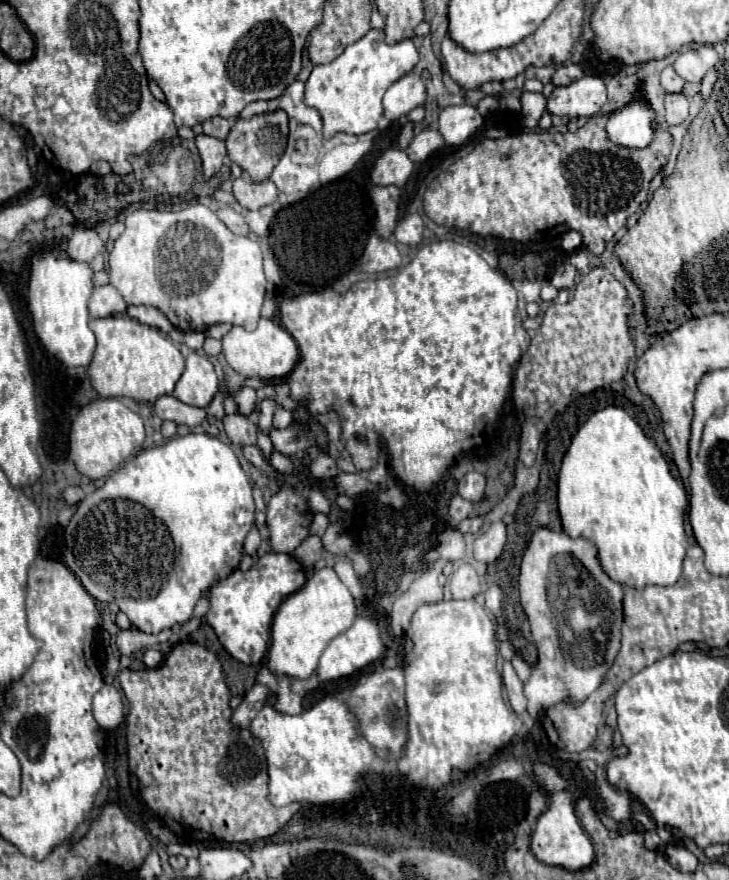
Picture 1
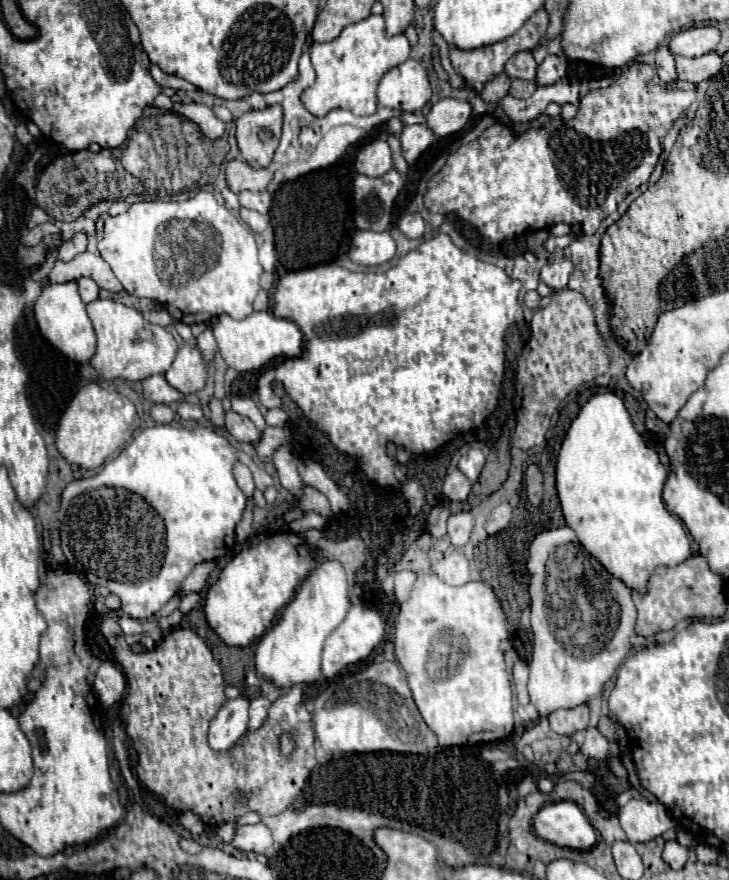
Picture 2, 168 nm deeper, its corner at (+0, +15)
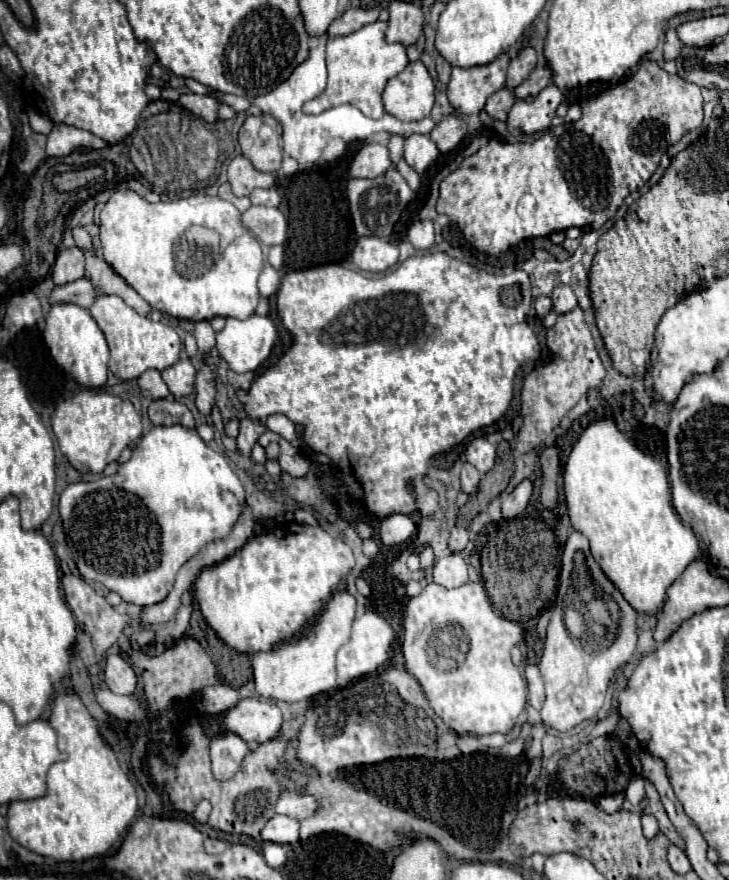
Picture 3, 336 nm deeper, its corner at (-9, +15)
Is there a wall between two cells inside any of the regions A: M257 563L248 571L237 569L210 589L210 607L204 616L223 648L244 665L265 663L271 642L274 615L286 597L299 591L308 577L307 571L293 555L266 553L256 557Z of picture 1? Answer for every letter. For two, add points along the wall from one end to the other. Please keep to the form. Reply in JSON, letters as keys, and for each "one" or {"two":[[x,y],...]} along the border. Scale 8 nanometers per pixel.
{"A":"one"}

